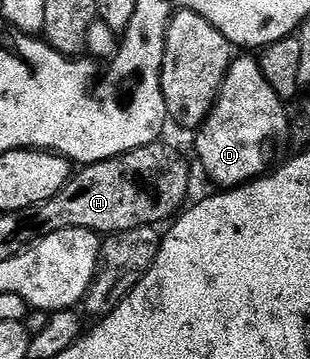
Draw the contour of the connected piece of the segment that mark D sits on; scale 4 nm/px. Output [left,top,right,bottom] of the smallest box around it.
[195,56,290,188]

